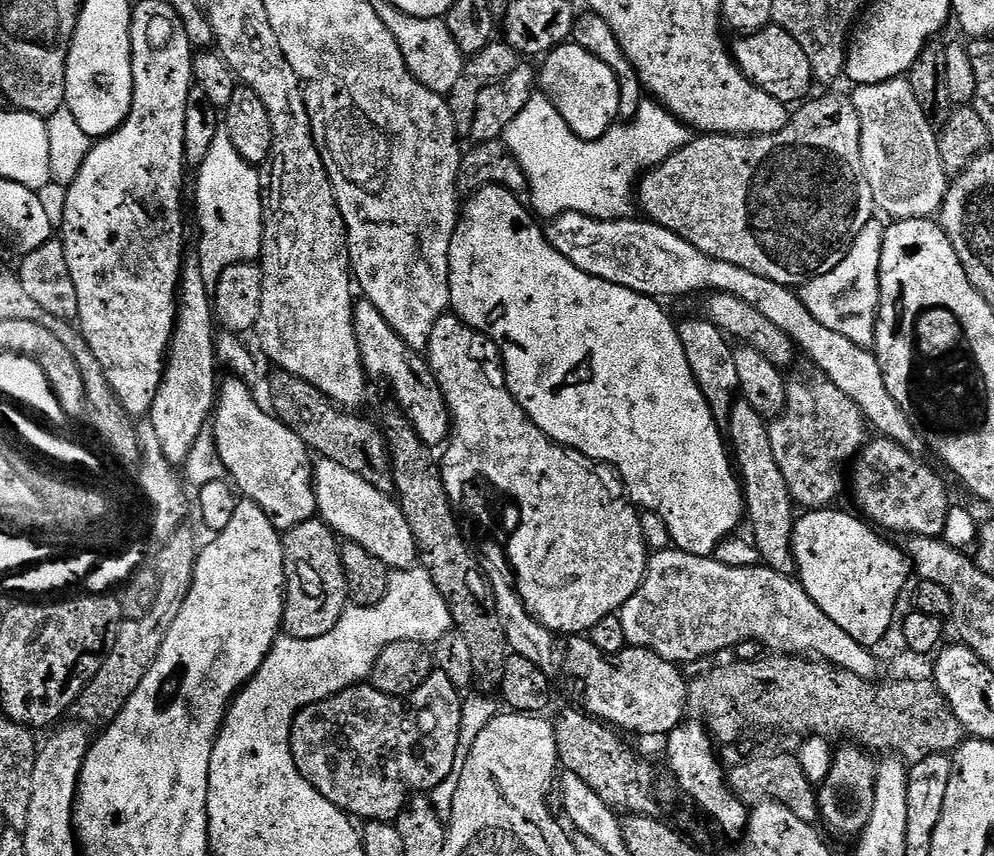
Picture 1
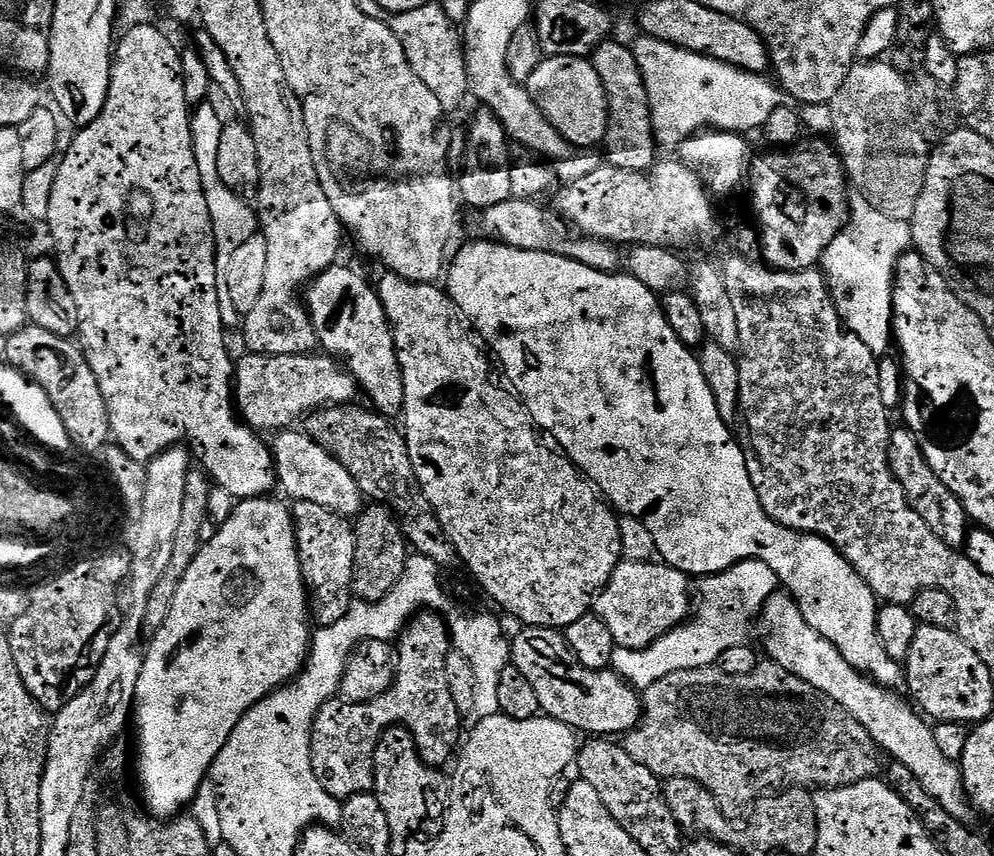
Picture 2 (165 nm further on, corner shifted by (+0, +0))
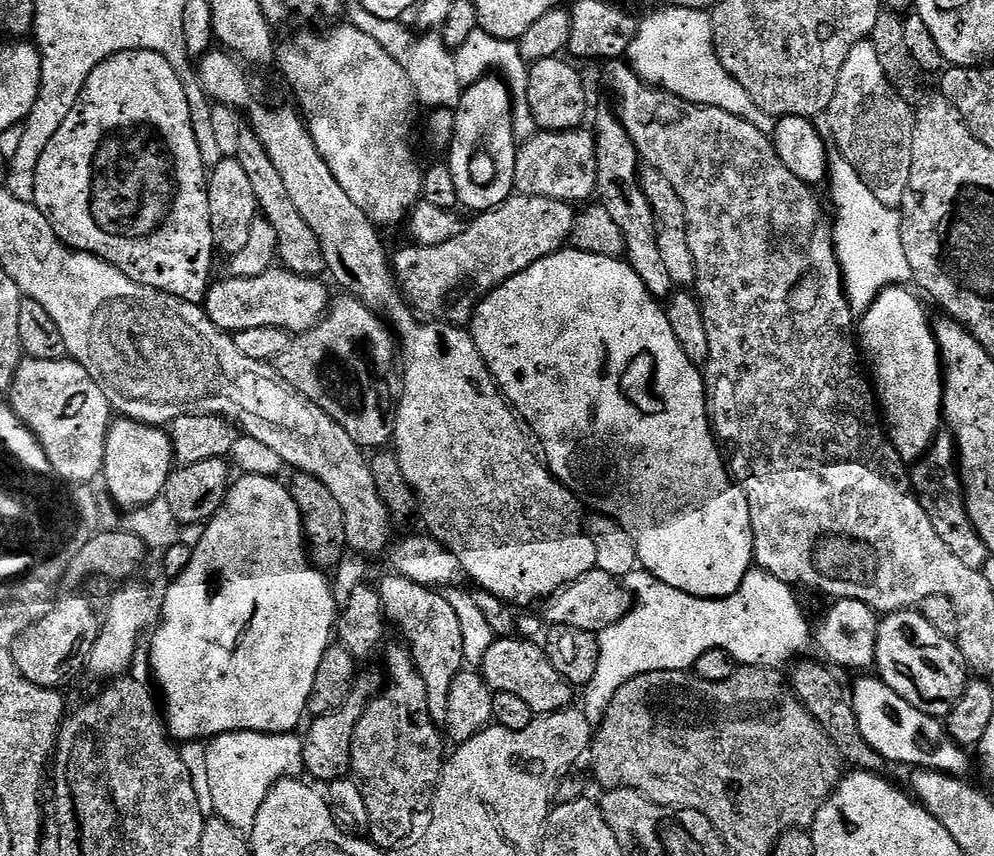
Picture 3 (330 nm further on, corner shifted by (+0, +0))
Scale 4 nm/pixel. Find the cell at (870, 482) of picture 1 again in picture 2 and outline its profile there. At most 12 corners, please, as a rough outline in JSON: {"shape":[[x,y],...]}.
{"shape":[[906,427],[888,438],[888,465],[908,504],[944,544],[970,531],[962,502],[930,470]]}

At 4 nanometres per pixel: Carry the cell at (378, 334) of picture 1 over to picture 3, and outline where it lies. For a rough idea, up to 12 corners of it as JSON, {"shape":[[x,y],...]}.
{"shape":[[273,266],[217,279],[202,307],[229,334],[308,332],[328,313],[323,279]]}

